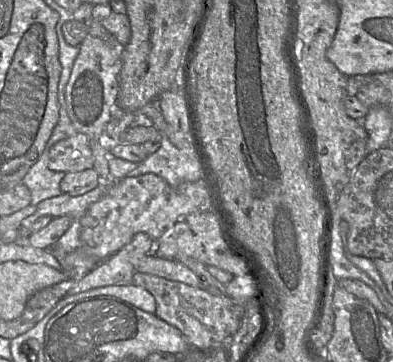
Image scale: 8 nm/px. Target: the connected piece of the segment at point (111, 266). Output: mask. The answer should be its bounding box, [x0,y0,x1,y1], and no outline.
[68,232,156,295]

